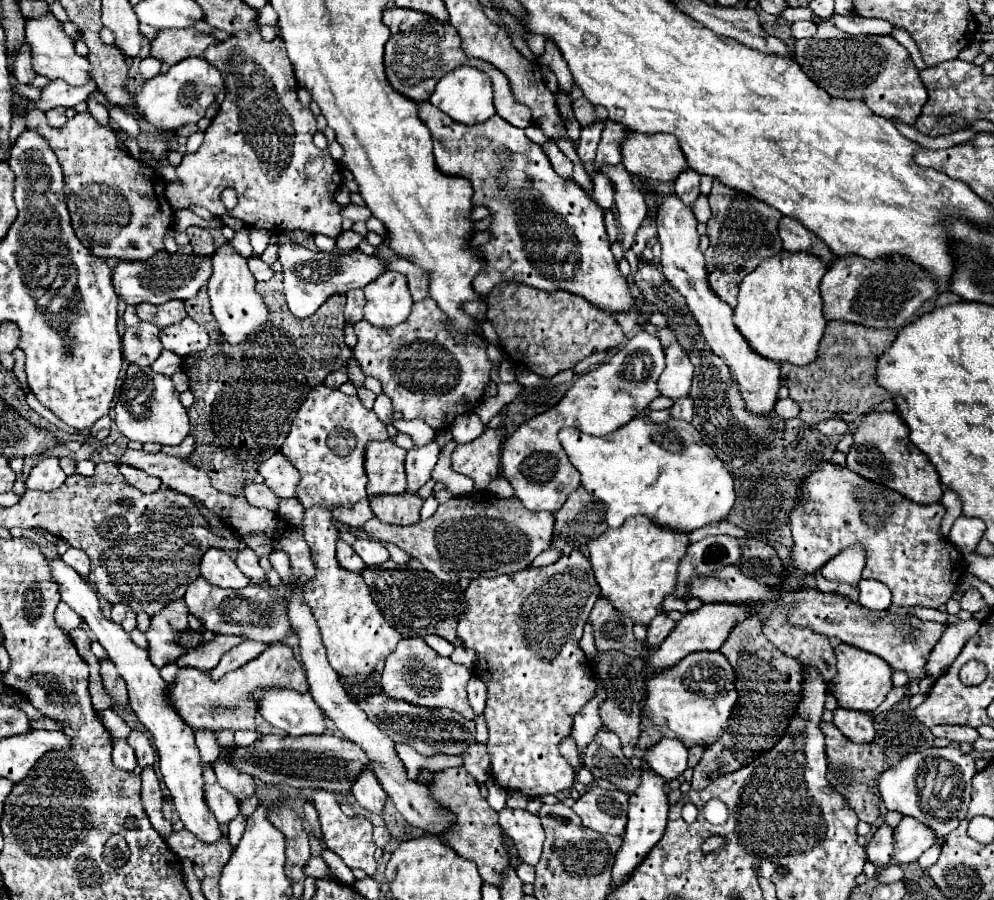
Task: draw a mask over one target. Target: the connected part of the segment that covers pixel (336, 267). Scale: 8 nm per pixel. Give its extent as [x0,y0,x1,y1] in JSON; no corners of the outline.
[278,244,386,318]

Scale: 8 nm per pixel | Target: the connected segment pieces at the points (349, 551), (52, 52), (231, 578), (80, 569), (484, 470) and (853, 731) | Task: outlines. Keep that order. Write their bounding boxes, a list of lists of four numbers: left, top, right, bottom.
[[336,540,364,572],[26,12,94,86],[200,548,250,588],[62,548,90,576],[452,428,502,490],[834,708,874,742]]

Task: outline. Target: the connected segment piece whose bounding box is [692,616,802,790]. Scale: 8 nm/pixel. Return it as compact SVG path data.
M748 616L738 622L728 640L722 644L722 654L728 658L736 672L736 690L740 700L736 702L730 728L724 736L706 748L706 754L694 768L692 788L702 790L720 774L738 770L752 762L762 752L770 750L784 734L796 704L800 702L800 684L802 684L802 666L780 652L770 640L762 634L762 624L756 616Z

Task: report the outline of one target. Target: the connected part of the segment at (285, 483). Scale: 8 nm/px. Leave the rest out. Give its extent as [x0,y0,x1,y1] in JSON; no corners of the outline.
[258,452,300,498]

